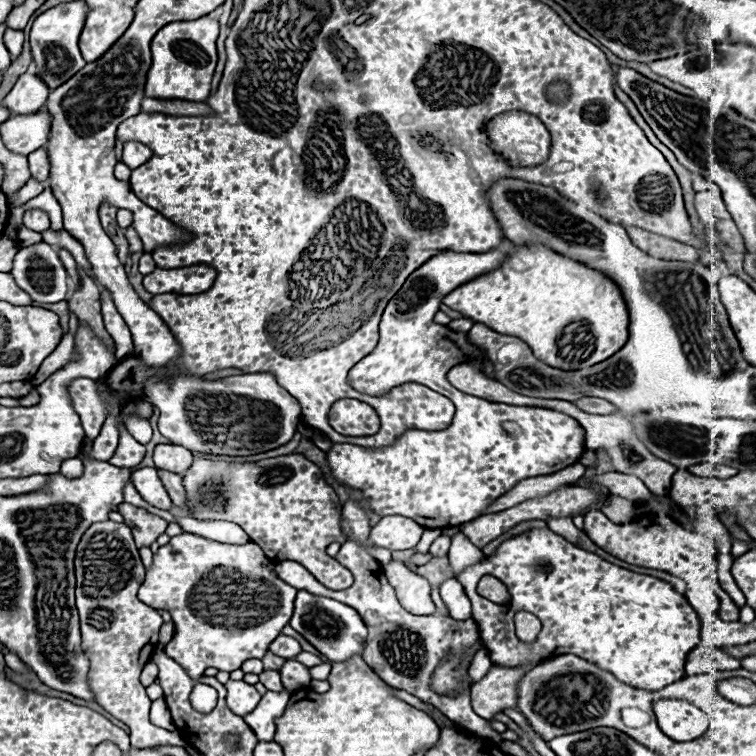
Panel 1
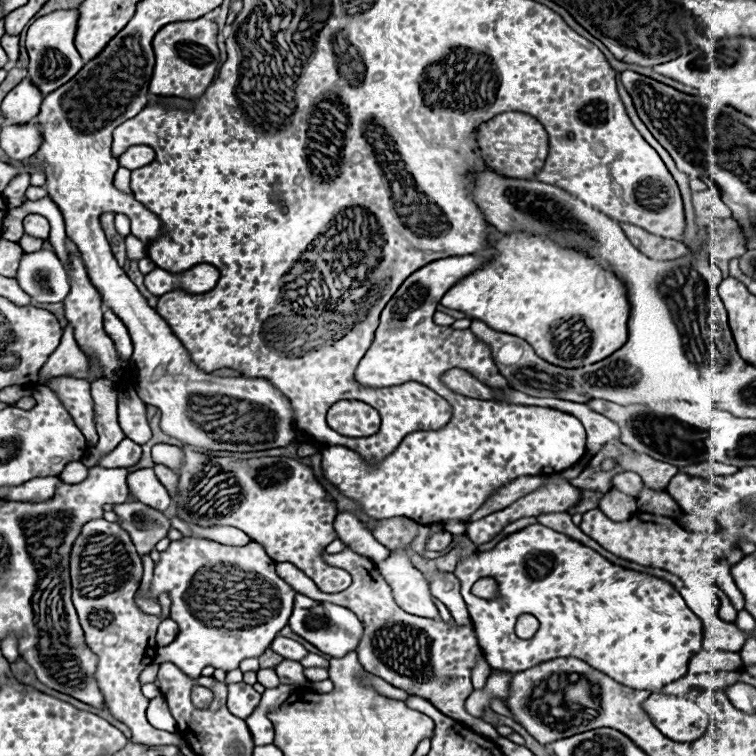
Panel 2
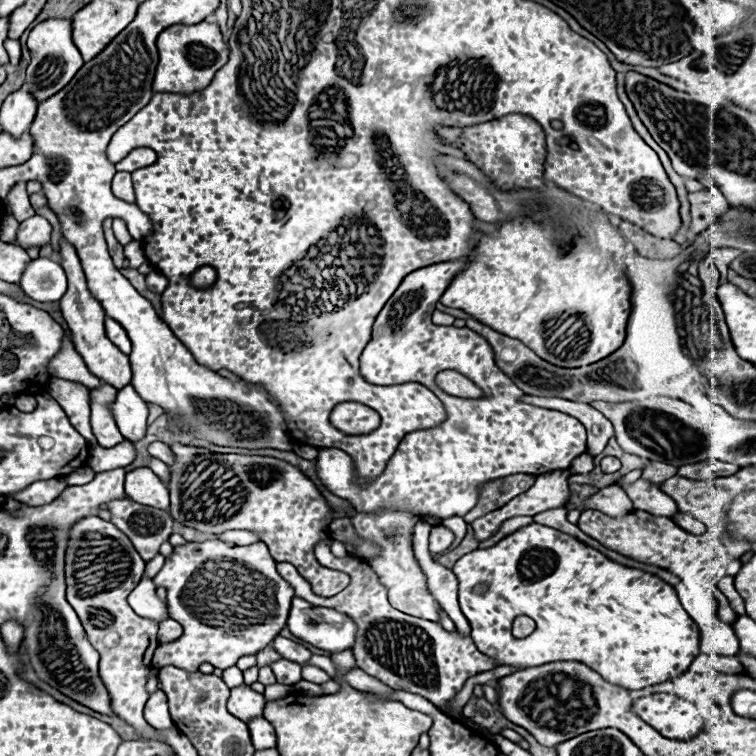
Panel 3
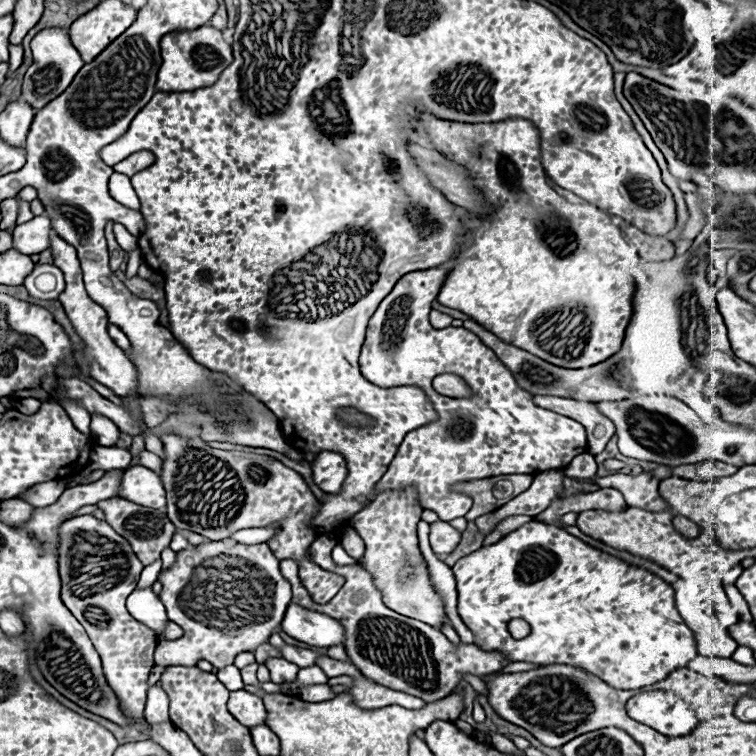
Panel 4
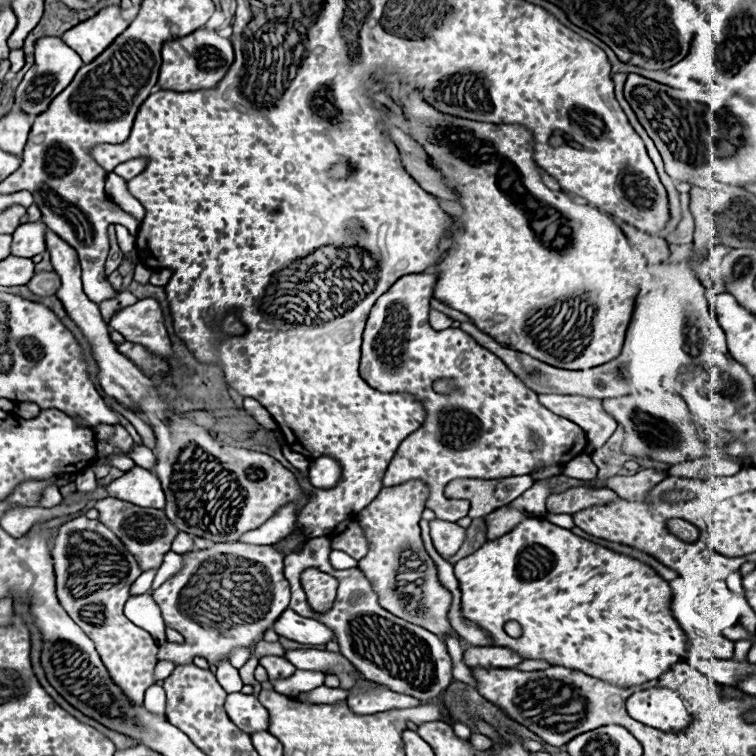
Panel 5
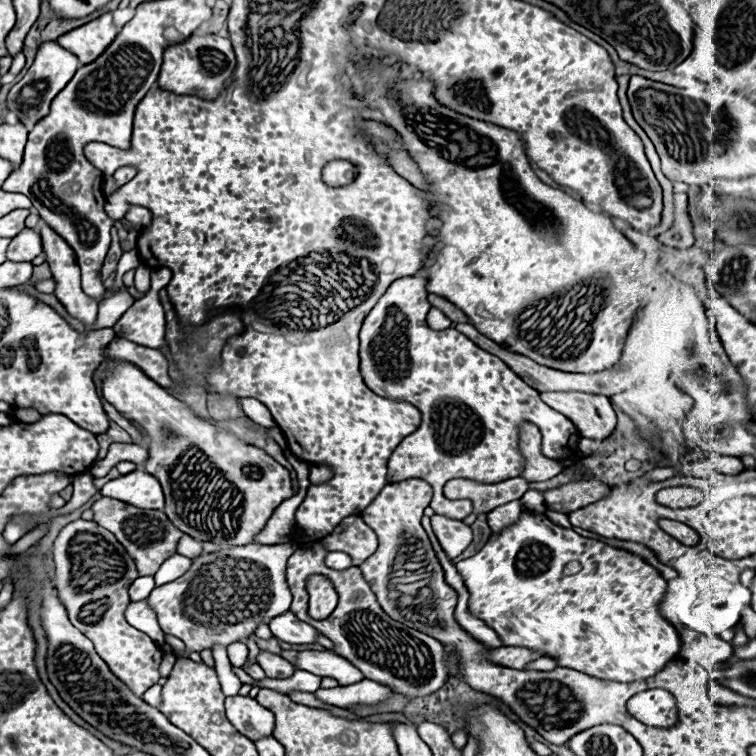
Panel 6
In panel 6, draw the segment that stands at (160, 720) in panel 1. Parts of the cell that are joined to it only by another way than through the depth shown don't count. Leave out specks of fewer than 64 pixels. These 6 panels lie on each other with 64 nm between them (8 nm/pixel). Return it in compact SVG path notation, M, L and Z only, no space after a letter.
M154 684L154 686L150 686L144 694L142 694L142 700L146 702L146 704L150 704L150 706L158 706L160 704L160 684Z

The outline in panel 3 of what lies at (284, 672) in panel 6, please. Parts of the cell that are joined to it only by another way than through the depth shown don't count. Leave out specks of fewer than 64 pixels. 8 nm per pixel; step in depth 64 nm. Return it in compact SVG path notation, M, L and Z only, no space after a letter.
M282 658L282 660L272 662L270 668L272 668L274 676L276 676L276 682L280 682L280 684L288 684L290 686L290 684L296 684L296 682L302 680L302 676L300 676L302 666L296 664L296 662L290 662L290 660Z

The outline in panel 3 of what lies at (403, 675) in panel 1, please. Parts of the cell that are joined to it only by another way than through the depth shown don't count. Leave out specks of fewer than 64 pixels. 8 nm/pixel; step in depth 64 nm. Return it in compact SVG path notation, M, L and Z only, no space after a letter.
M332 538L318 542L314 546L314 556L322 566L330 570L346 572L350 576L348 588L344 588L336 596L332 598L316 596L310 590L310 584L296 572L296 568L290 562L278 562L278 572L282 574L282 578L286 578L286 582L290 582L296 598L304 598L312 606L334 608L354 618L356 636L350 650L360 670L378 678L380 682L384 682L394 690L406 690L406 692L418 694L430 700L434 706L446 708L448 702L454 698L454 694L464 686L464 682L470 676L494 670L498 666L490 656L476 650L470 636L462 638L458 632L448 634L438 622L426 622L422 618L414 618L414 616L402 614L400 610L394 610L388 604L386 588L378 582L378 576L372 572L372 568L362 558L354 558L354 556L334 558L330 552L330 546L332 546Z

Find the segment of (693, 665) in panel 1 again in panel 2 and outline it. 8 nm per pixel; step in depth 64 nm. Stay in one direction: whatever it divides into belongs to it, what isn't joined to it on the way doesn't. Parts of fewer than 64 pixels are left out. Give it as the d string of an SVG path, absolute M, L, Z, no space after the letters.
M700 650L690 658L688 672L718 672L718 670L740 670L740 654L730 654L730 652L720 652L720 650Z

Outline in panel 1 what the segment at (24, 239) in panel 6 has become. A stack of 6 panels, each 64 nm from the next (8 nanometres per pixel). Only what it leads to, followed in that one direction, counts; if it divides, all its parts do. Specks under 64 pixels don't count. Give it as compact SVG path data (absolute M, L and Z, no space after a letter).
M28 210L24 214L24 226L34 230L34 232L46 232L50 228L48 214L42 212L42 210Z

